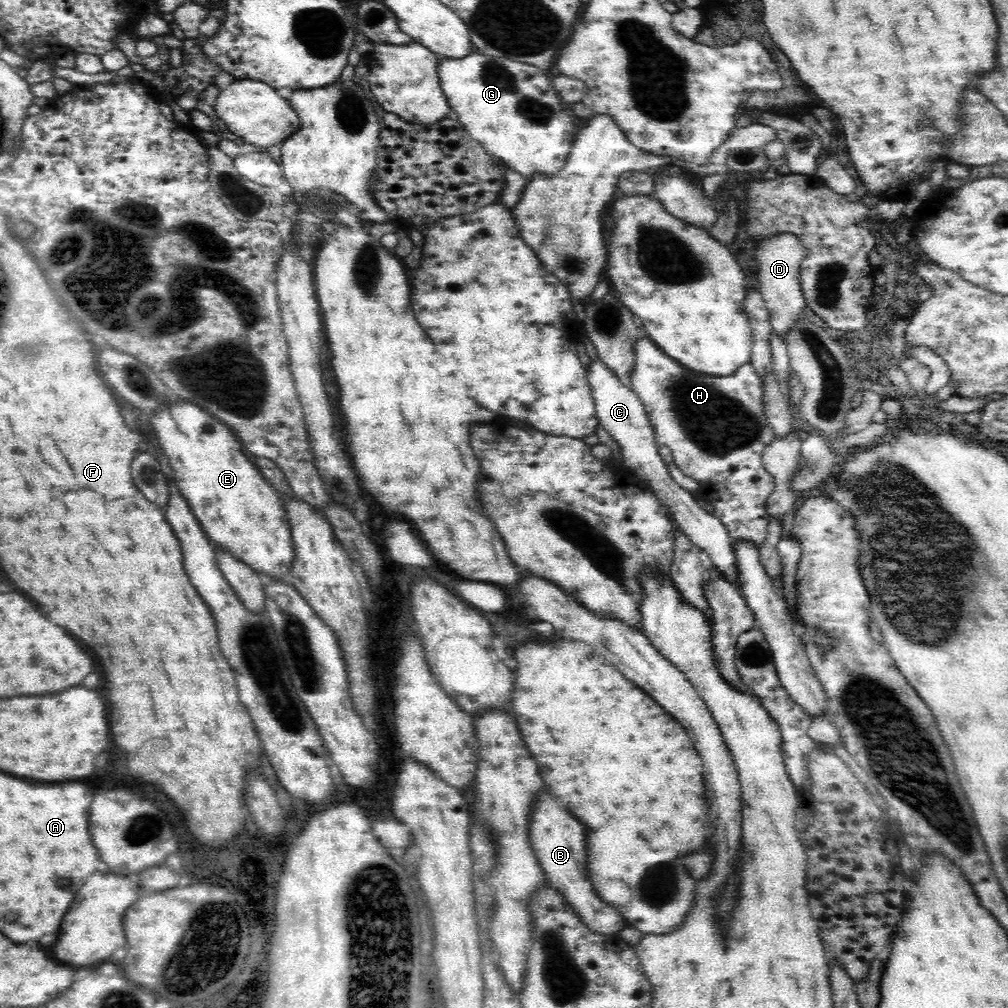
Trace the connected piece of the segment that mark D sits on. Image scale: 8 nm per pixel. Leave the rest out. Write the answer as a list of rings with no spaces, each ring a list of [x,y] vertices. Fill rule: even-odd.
[[[780,232],[755,244],[754,258],[759,264],[758,288],[769,312],[772,331],[784,340],[796,321],[799,322],[808,313],[806,297],[800,285],[800,264],[804,255],[805,248],[792,232]]]

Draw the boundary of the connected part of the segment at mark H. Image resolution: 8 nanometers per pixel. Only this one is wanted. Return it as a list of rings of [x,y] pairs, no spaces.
[[[639,336],[634,343],[633,351],[635,352],[635,361],[632,367],[632,374],[629,376],[629,387],[640,397],[640,401],[644,404],[644,408],[648,418],[650,419],[650,424],[654,429],[655,439],[659,447],[666,446],[672,451],[673,462],[678,468],[686,475],[690,476],[701,485],[699,493],[710,494],[710,492],[717,492],[724,496],[723,500],[714,500],[712,502],[714,506],[713,514],[716,515],[720,520],[723,521],[724,526],[728,529],[732,540],[737,541],[738,539],[748,539],[754,542],[756,547],[760,548],[766,533],[768,532],[768,519],[767,519],[767,500],[772,490],[776,488],[776,481],[774,481],[774,475],[766,471],[766,467],[763,465],[763,450],[764,447],[775,437],[772,427],[768,427],[768,421],[763,413],[763,404],[761,401],[763,395],[763,386],[761,385],[760,379],[754,365],[751,362],[745,362],[742,366],[739,366],[734,372],[728,376],[716,376],[716,375],[706,375],[699,374],[698,372],[693,372],[689,370],[688,367],[684,367],[682,363],[674,360],[674,358],[668,356],[664,353],[660,347],[656,347],[656,343],[650,340],[650,337]]]

